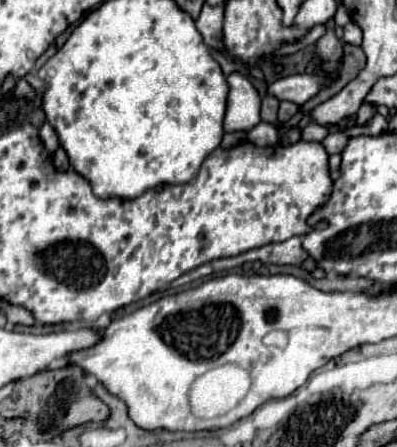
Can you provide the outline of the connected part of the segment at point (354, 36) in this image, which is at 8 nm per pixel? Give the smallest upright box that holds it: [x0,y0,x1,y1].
[343,21,361,45]

